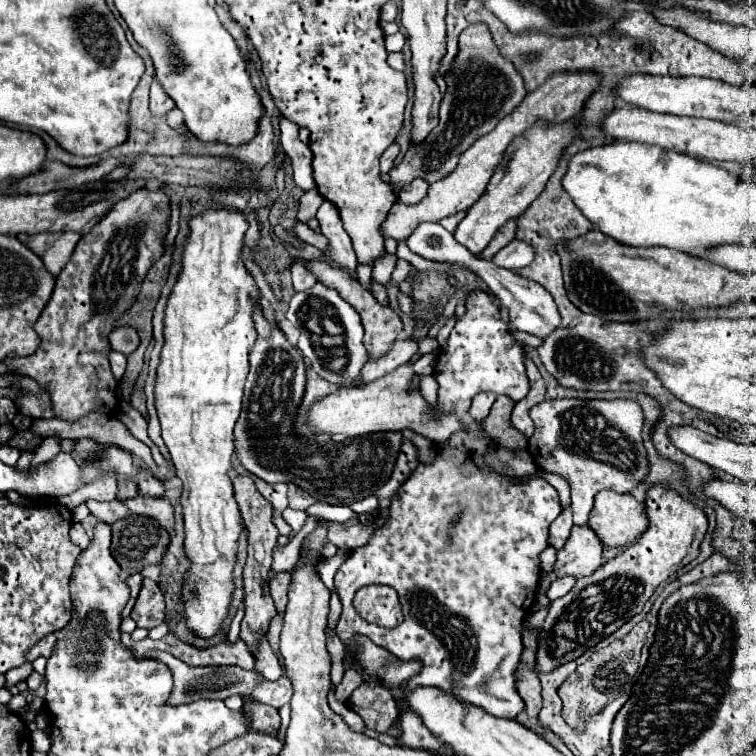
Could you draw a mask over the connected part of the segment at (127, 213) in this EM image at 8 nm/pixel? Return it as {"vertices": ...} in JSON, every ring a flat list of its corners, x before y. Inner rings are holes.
{"vertices":[[141,189,141,191,133,193,131,197,119,201,119,203,111,209,111,213,105,215,105,219,101,219,101,221,99,221,99,223,97,223,87,235,83,235,83,237,79,239,79,243,77,243,77,247,75,247,75,251,73,251,73,257,69,259,69,263,67,263,67,265,63,267,63,271,59,273,59,277,57,277,57,285,55,285,55,291,53,291,53,297,51,297,49,305,45,307,45,311,41,313,37,325,35,325,35,331,37,331,39,337,41,337,39,351,33,353,31,357,23,357,23,359,7,359,7,361,3,361,3,363,7,363,9,367,13,367,15,373,21,373,21,375,33,377,41,387,45,387,45,389,51,393,53,409,55,409,55,413,57,413,59,419,77,421,77,419,81,419,81,417,85,417,87,413,97,411,97,409,101,409,101,411,109,411,109,397,113,397,113,411,115,411,115,407,117,407,117,403,119,403,119,399,117,399,117,379,113,377,113,373,111,373,111,365,109,365,109,351,111,351,111,347,109,347,109,339,107,339,107,337,109,337,109,333,115,329,115,321,117,321,117,319,119,319,119,317,121,317,121,315,123,315,123,313,135,303,135,299,137,299,137,295,139,295,139,287,141,287,141,283,143,283,147,271,151,269,151,265,163,255,163,251,165,251,163,241,165,241,165,235,167,235,167,231,169,231,169,213,171,213,171,209,169,209,169,199,167,199,167,195,165,195,165,193,151,193,149,189]]}

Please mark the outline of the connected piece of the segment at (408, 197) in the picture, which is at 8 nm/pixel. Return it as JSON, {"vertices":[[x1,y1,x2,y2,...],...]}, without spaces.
{"vertices":[[415,179,413,183,409,183,409,185,403,187,403,191,401,191,401,195,399,195,399,201,401,201,401,203,409,203,409,205,419,203,419,201,427,195,427,187,429,187,427,181]]}

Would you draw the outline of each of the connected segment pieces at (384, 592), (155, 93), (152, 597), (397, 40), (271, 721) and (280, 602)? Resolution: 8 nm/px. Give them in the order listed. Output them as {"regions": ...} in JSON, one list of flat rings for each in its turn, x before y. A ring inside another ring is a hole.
{"regions":[[[383,585,361,587,355,593,353,603,355,603,355,611,359,611,363,619,377,623,381,627,395,627,403,621,397,593,391,587,383,587]],[[153,81,153,83,151,83,151,113,155,113,155,115,165,115,165,113,169,113,173,107,175,107,173,99,163,91,163,87,161,87,157,81]],[[143,579,139,597,131,611,131,619,137,623,137,627,145,627,145,629,153,629,165,621,163,593,155,581]],[[400,32,385,36,385,47,389,53,401,52,404,44,405,44,405,37]],[[251,703,249,705,251,709,251,727,255,731,265,731,265,733,275,733,279,729,279,723,281,723,281,717,277,713,275,707,269,707,269,705,263,705,263,703]],[[279,573,269,583,269,591,271,591,271,597,275,601,275,607,277,607,277,613,279,615,283,615,283,611,285,611,285,601,287,601,289,585,291,585,291,573]]]}

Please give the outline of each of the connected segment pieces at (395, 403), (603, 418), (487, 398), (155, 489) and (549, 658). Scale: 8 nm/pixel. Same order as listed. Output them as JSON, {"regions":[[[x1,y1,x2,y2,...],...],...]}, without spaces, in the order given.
{"regions":[[[411,363,397,367,395,371,359,387,341,387,337,393,325,397,311,407,309,427,313,435,317,431,327,435,349,435,359,437,367,433,403,431,411,429,431,443,445,443,451,435,463,429,463,423,455,413,441,413,439,405,429,405,417,387,413,387,415,369]],[[551,399,535,405,529,411,535,423,535,435,531,437,531,457,537,463,545,461,541,471,557,473,571,483,571,507,573,507,573,521,575,525,587,525,589,513,593,509,595,493,603,489,611,489,617,493,629,493,635,489,649,471,647,451,643,447,643,411,637,401,633,399]],[[495,393,477,394,472,399,471,407,469,407,469,415,471,415,475,421,479,421,479,423,481,423,481,421,489,415,489,411,491,411,491,407,493,407,495,399,497,399,497,395,495,395]],[[143,467,143,471,139,471,137,485,139,485,139,491,141,491,141,495,163,497,163,493,165,493,165,487,163,487,163,483,161,483,161,481,159,481,155,475,151,475,151,473,147,471,147,467]],[[655,485,647,491,647,531,625,551,603,563,587,577,579,577,575,587,551,603,549,615,539,631,537,667,553,671,555,667,577,659,607,635,615,633,633,615,637,615,659,583,667,581,699,555,701,541,707,533,707,515,675,489]]]}

